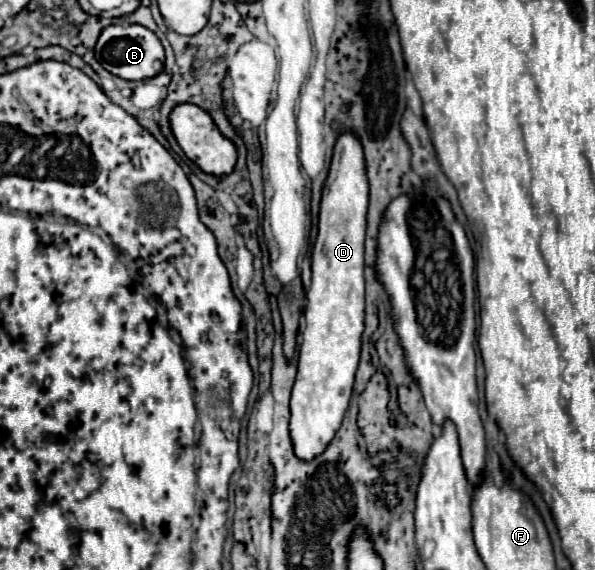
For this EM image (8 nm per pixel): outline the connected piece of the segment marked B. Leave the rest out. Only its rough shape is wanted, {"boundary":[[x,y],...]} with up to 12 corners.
{"boundary":[[140,24],[102,30],[96,60],[124,80],[162,72],[164,48]]}

